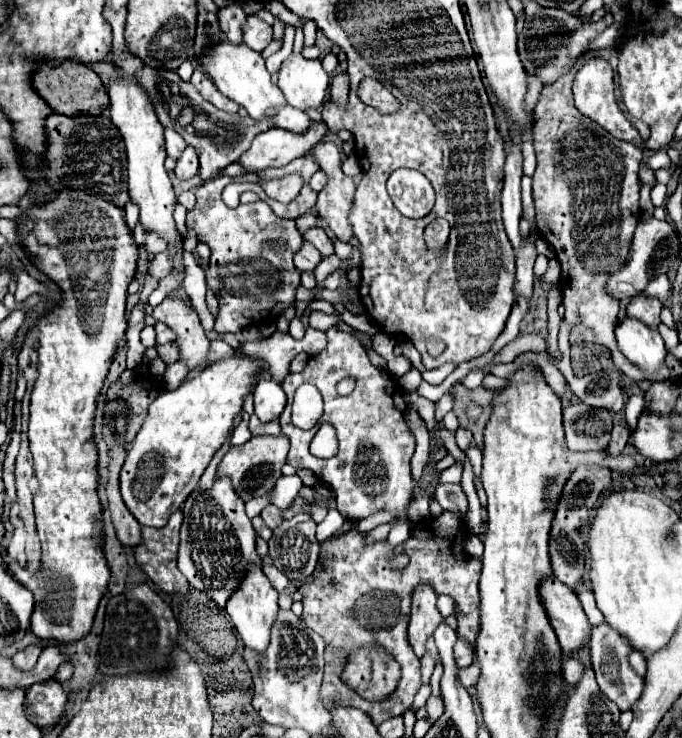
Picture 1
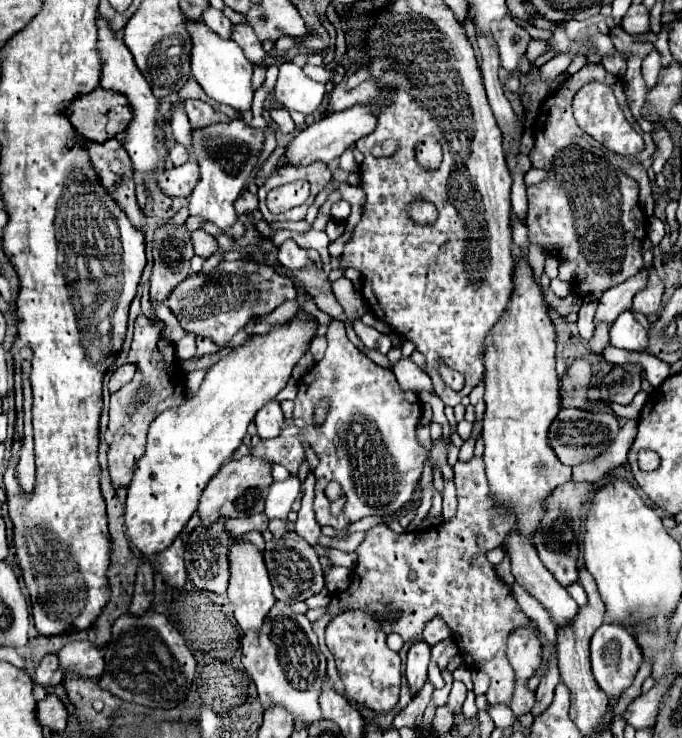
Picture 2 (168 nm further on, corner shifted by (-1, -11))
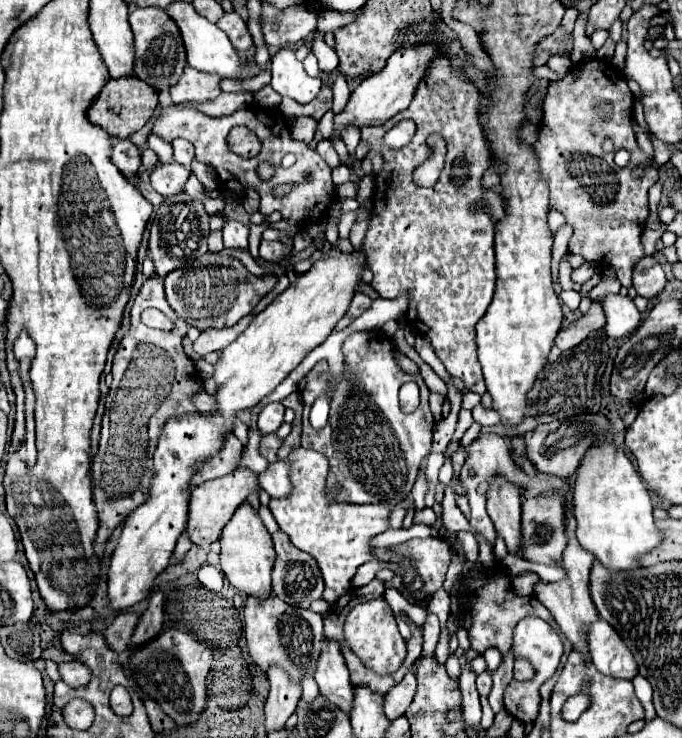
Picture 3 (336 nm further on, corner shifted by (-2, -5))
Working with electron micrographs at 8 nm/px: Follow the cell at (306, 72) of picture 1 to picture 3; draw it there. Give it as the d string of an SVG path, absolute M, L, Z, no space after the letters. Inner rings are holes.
M281 48L271 58L271 86L279 96L309 104L321 90L321 78L311 78L295 58L293 48Z

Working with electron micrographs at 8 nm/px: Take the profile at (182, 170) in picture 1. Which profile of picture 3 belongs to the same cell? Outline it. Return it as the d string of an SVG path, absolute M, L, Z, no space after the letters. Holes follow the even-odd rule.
M177 162L157 164L151 172L151 184L161 196L175 196L183 192L183 186L189 176L191 176L189 166L181 166Z

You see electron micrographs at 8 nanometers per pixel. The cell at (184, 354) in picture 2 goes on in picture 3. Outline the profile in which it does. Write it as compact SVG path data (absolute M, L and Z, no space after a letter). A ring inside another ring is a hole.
M239 320L235 326L231 328L221 328L221 330L215 330L215 328L209 328L205 332L201 332L201 336L193 342L193 350L201 356L205 356L207 352L217 352L217 350L223 350L229 342L233 342L245 328L249 326L249 322Z

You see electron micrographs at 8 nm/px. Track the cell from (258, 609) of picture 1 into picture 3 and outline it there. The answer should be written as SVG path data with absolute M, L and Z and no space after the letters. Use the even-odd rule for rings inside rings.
M245 502L237 508L231 522L221 532L221 570L225 572L229 584L247 592L257 600L267 600L271 596L271 570L275 562L275 550L271 542L271 534L263 526L259 514Z

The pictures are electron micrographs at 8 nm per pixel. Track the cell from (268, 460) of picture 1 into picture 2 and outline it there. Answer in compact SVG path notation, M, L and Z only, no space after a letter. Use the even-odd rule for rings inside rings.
M244 456L238 462L226 462L220 472L208 482L198 504L198 516L202 524L216 524L220 518L248 518L264 512L264 500L272 484L272 464L254 456Z

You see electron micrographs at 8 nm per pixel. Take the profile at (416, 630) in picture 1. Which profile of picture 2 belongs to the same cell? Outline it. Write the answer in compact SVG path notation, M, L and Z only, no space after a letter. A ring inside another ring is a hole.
M426 642L414 644L406 660L406 680L408 680L408 688L412 688L412 696L424 686L428 678L426 674L428 662L430 662L430 646Z

